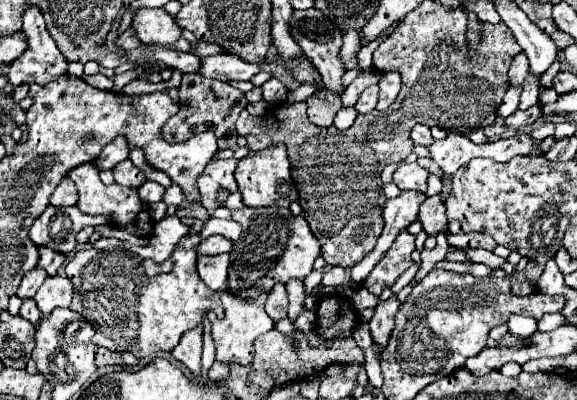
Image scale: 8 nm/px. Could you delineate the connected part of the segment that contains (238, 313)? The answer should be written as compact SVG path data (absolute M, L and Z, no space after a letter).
M223 291L221 293L221 301L225 307L225 317L219 319L215 313L209 313L209 321L211 321L211 333L213 333L213 341L215 341L215 359L221 363L239 363L239 365L249 365L253 361L253 341L267 333L269 329L273 329L273 319L265 313L265 301L267 295L259 297L257 301L239 301L239 297L231 297L231 293Z

